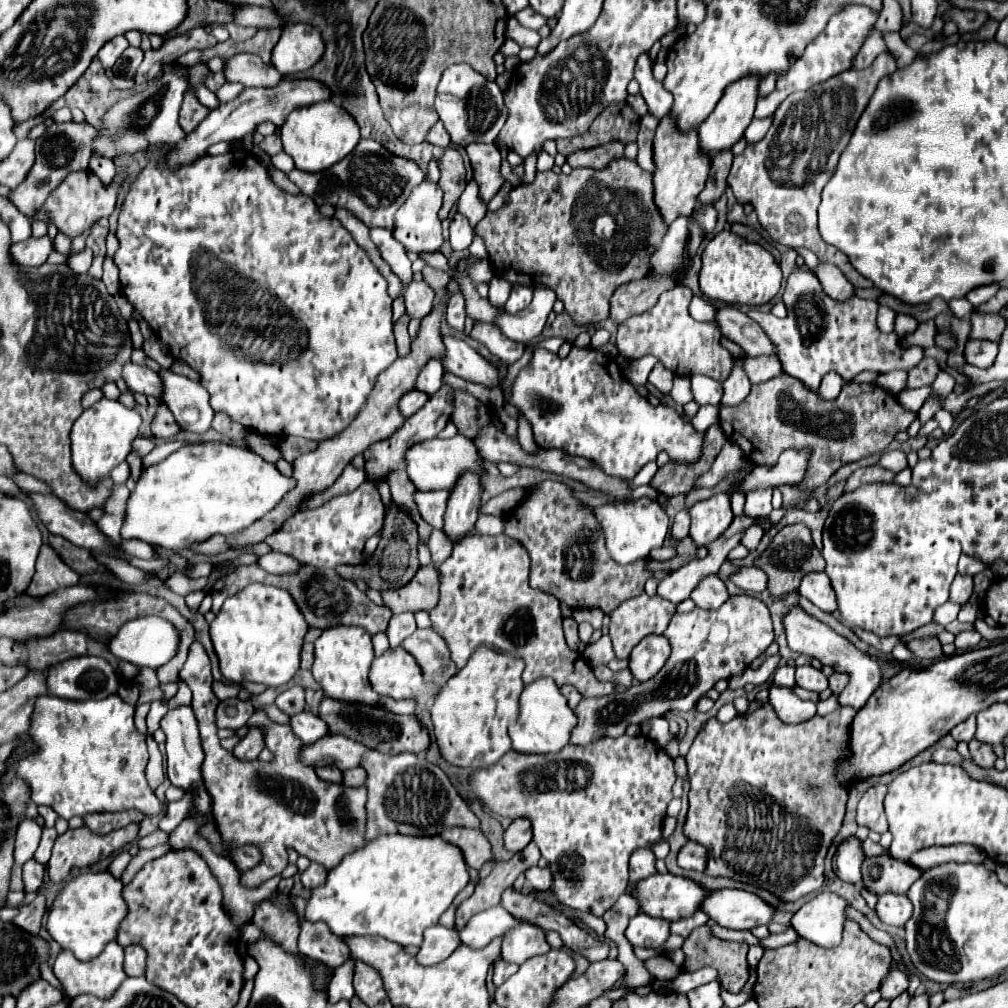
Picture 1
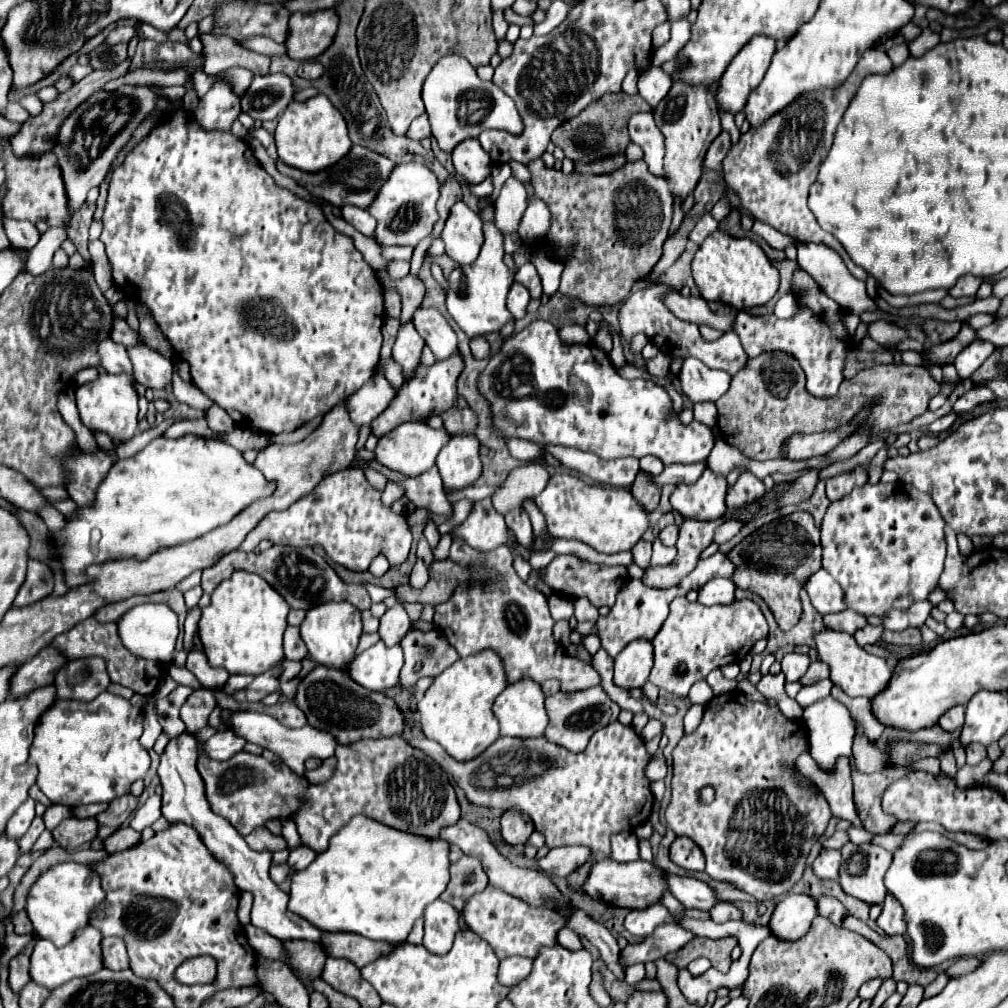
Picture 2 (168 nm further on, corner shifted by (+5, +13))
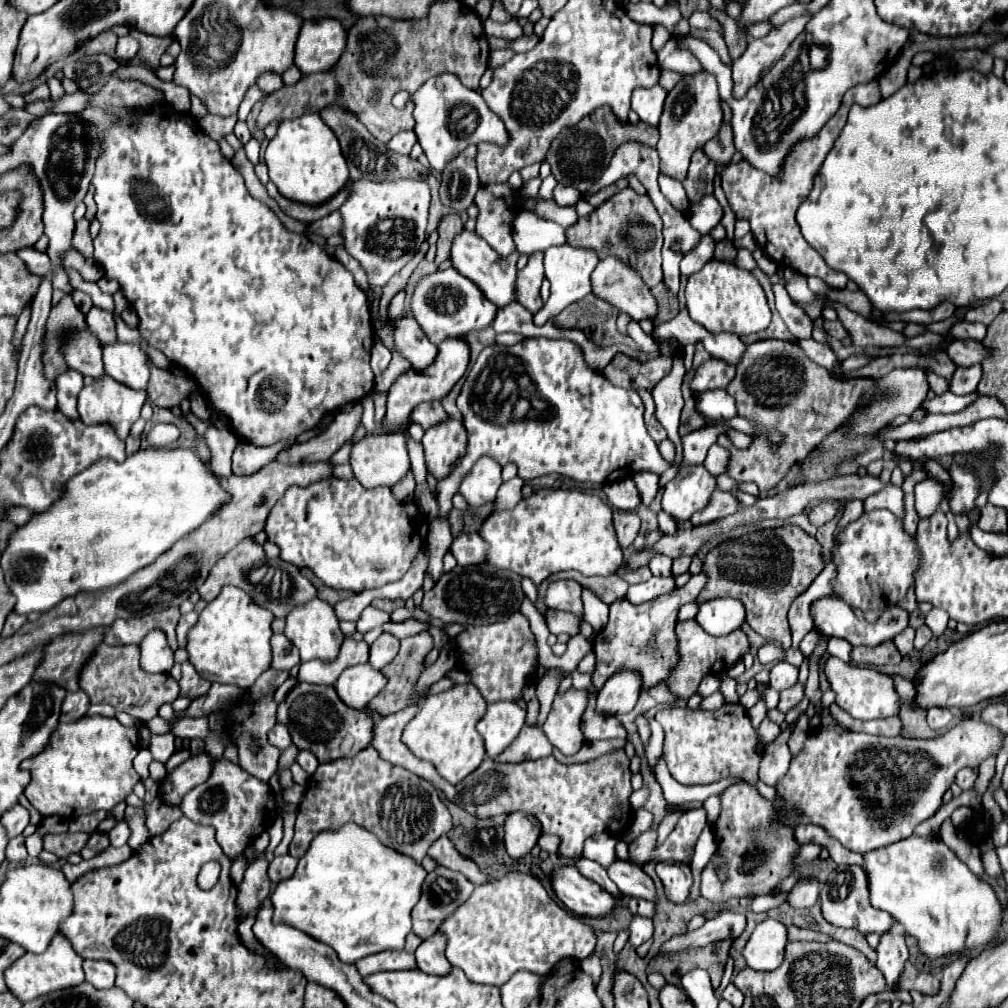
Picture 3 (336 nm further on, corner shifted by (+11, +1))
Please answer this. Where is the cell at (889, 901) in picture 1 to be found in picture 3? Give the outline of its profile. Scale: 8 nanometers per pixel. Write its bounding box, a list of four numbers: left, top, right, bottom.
[875,929,909,989]

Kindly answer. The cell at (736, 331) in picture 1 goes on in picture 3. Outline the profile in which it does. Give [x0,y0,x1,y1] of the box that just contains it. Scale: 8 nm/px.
[591,257,659,321]

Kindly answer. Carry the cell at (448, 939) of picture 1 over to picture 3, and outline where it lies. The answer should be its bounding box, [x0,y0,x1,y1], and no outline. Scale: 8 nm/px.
[415,929,451,975]

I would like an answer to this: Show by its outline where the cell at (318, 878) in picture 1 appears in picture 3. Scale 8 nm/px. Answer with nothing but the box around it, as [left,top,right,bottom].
[269,855,297,883]

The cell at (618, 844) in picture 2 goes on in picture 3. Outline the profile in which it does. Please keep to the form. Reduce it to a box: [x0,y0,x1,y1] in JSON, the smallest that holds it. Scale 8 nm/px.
[583,835,617,869]

